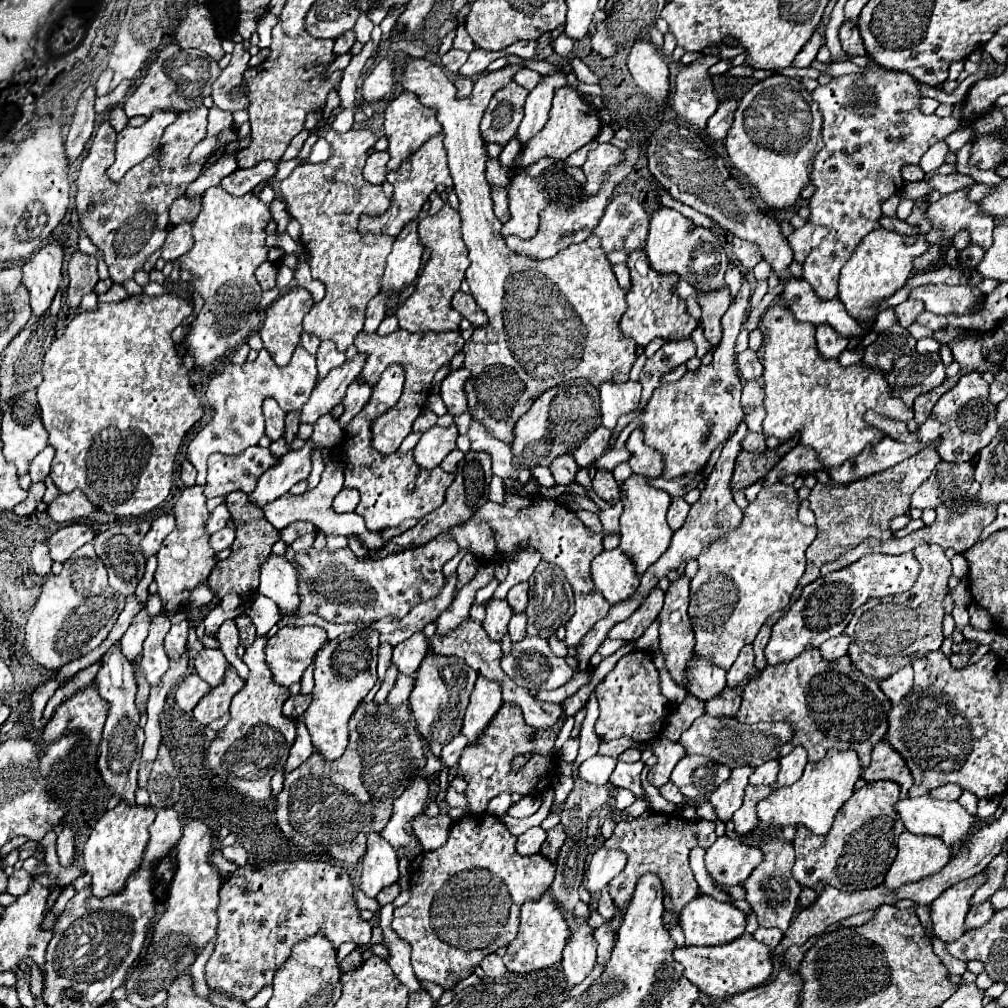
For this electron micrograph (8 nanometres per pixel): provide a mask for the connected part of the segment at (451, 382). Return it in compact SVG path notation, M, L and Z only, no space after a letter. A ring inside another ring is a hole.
M461 368L461 370L451 372L441 384L441 398L451 416L459 416L459 414L467 412L467 398L463 392L463 384L469 376L471 374L465 368Z

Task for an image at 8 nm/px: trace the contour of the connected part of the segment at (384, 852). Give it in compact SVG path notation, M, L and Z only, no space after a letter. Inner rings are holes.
M371 832L367 840L367 854L363 856L363 872L361 872L361 884L359 888L369 896L375 898L383 888L391 886L397 878L397 854L391 848L387 840L381 838L381 834Z

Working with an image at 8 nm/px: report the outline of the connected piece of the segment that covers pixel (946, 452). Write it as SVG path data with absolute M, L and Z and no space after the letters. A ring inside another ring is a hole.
M973 370L969 374L963 374L959 378L959 382L949 388L939 402L935 404L931 416L927 418L927 422L917 430L917 432L909 432L907 426L903 422L895 422L883 416L877 416L875 412L867 412L867 422L873 424L875 428L883 430L887 436L899 440L899 442L931 442L931 440L939 440L937 444L937 452L943 460L947 462L967 462L971 460L979 450L983 450L999 432L999 426L995 422L995 406L987 400L989 394L989 384L983 380L983 374Z

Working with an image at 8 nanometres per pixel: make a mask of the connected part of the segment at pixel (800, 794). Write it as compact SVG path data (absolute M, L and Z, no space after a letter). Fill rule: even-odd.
M829 750L821 762L817 762L817 764L809 762L805 766L803 776L795 784L785 786L785 788L777 788L765 800L761 800L757 804L759 820L763 822L763 826L777 826L777 828L781 828L781 826L805 826L813 834L827 834L833 826L837 810L843 806L843 802L847 802L851 798L851 794L855 790L855 780L859 776L861 776L861 766L859 766L859 758L853 750Z

